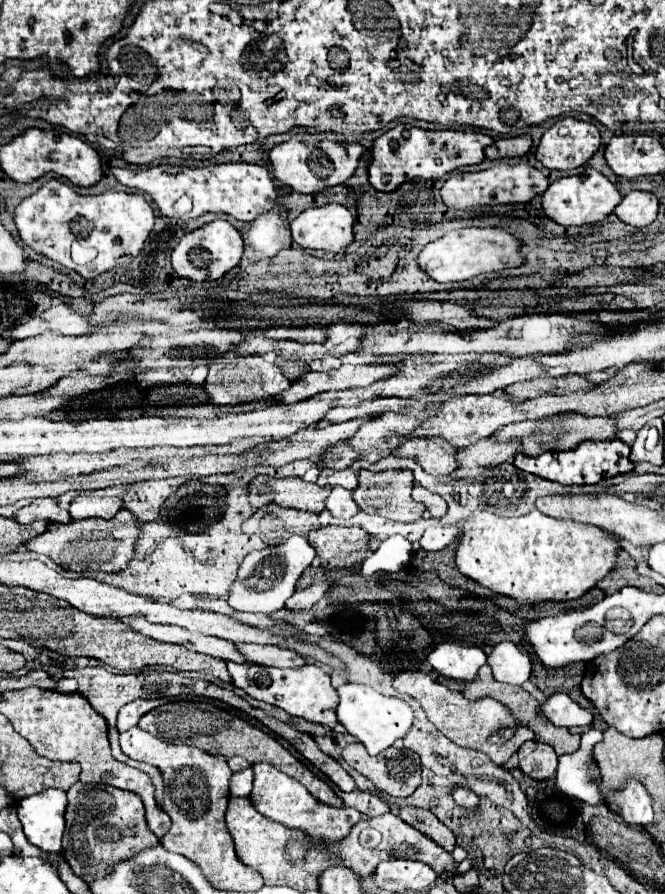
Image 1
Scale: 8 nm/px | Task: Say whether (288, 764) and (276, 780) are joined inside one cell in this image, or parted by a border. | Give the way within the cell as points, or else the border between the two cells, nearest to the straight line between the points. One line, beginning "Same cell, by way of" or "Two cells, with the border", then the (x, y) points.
Two cells, with the border (252, 767), (256, 763), (270, 763), (270, 765), (280, 769), (282, 773), (286, 773), (286, 775), (300, 781), (318, 801), (337, 808), (343, 806)

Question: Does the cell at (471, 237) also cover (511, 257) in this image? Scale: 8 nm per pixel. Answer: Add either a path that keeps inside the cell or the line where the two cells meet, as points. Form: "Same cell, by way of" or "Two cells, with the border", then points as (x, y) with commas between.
Same cell, by way of (491, 250)

